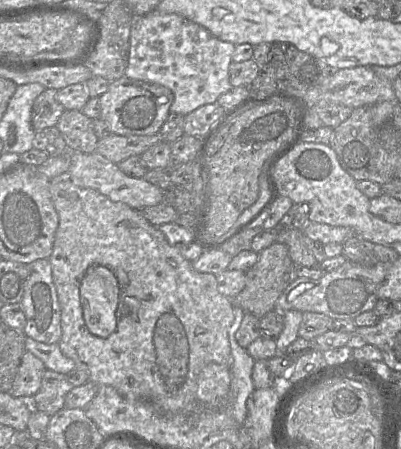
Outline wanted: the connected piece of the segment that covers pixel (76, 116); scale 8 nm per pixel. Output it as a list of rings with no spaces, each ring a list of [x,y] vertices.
[[[65,110],[56,125],[64,138],[69,151],[93,153],[96,151],[97,138],[93,120],[80,110]]]

